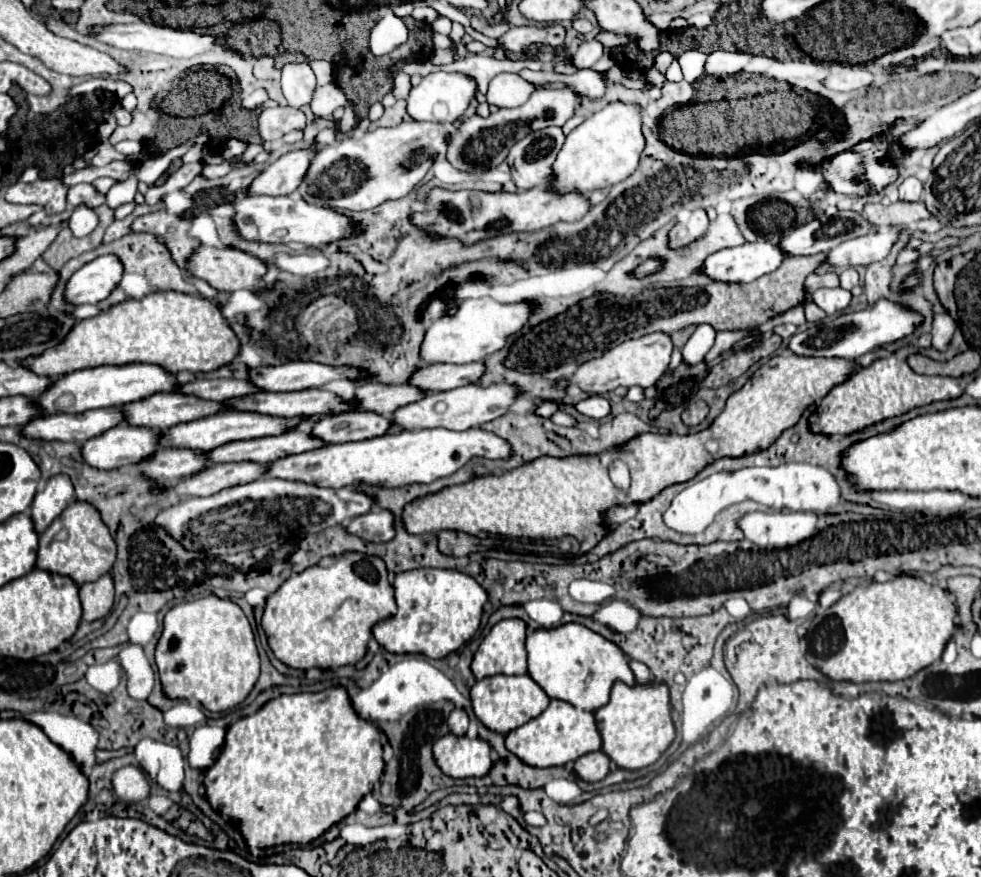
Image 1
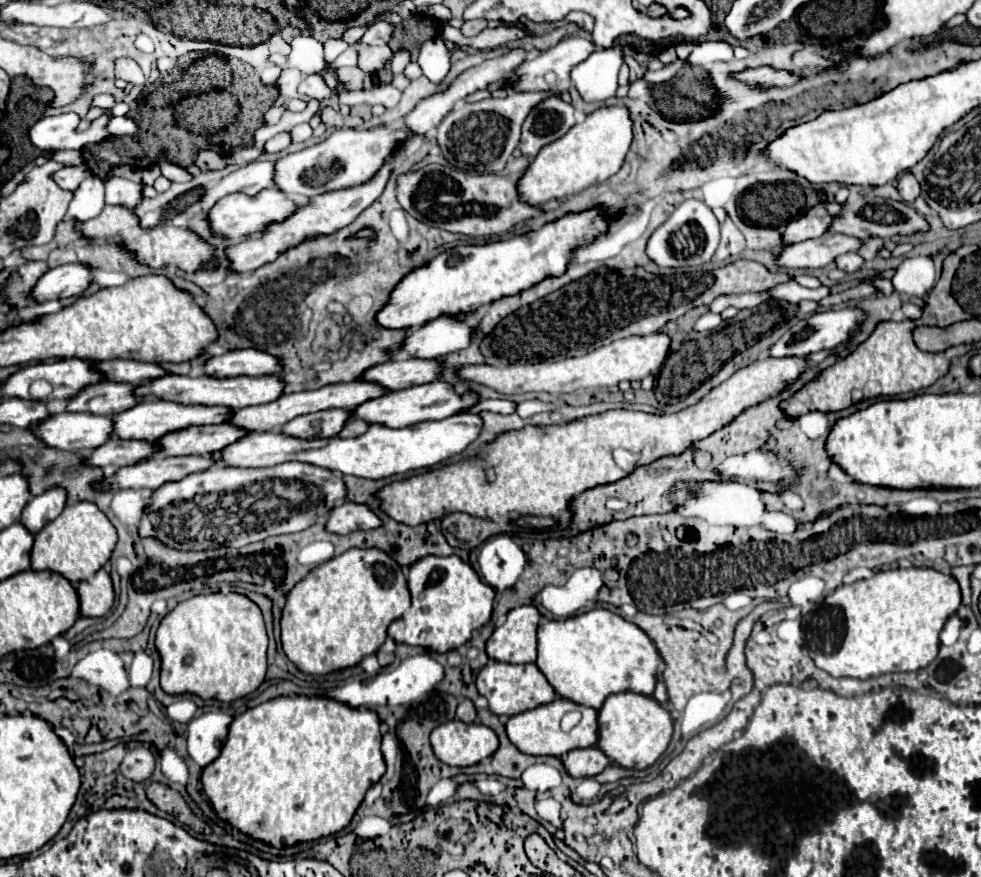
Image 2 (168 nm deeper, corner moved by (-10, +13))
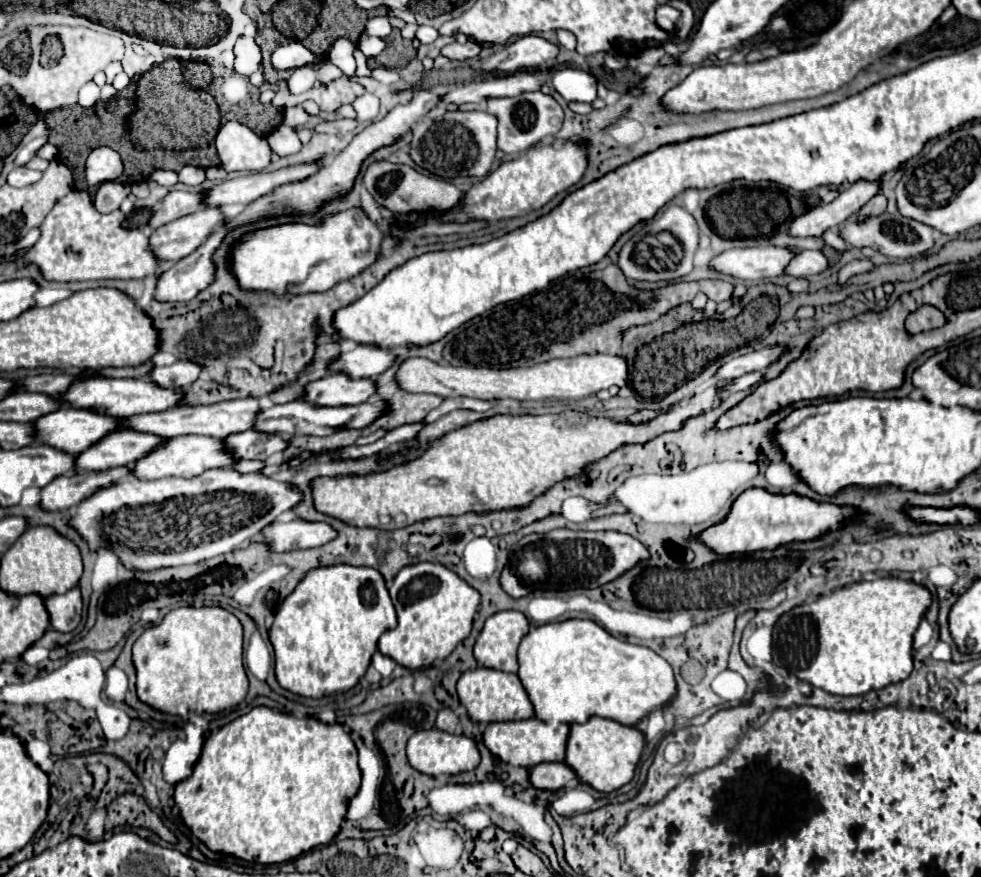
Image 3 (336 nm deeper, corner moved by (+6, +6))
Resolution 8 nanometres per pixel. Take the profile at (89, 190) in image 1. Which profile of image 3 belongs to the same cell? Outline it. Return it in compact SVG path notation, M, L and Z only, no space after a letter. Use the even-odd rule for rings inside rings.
M16 167L10 175L8 175L8 183L12 187L26 187L26 185L34 185L36 181L42 179L40 171L32 171L28 167Z

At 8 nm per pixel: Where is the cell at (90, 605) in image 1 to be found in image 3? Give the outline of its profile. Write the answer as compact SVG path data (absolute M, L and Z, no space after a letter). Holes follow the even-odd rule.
M72 587L64 595L50 595L44 599L50 613L50 625L62 633L74 631L82 619L82 593L80 587Z

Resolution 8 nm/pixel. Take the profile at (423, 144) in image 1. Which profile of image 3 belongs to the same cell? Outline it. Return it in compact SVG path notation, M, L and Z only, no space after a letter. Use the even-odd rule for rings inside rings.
M324 159L290 165L278 171L270 171L270 173L248 173L244 177L226 179L222 183L212 185L212 193L208 195L206 205L210 207L224 207L224 205L234 205L234 203L248 205L280 185L308 179L312 173L320 171L320 167L324 167Z

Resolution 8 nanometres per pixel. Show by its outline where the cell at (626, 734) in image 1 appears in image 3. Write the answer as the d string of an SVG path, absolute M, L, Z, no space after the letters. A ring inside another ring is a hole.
M594 715L586 723L570 725L564 763L572 765L572 769L576 769L576 775L596 791L610 793L630 783L636 771L636 765L640 761L644 743L646 743L646 737L638 727L628 727L618 721Z

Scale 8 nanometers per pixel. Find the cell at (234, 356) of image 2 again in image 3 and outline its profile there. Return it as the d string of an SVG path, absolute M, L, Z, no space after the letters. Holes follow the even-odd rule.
M176 361L168 367L156 367L150 377L158 385L164 385L166 389L188 389L204 371L202 365L192 361Z

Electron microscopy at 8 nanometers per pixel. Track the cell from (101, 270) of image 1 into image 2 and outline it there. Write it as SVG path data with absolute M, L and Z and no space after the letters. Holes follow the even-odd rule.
M82 264L56 266L38 278L30 296L36 302L64 300L64 298L80 296L90 284L90 274L92 270Z

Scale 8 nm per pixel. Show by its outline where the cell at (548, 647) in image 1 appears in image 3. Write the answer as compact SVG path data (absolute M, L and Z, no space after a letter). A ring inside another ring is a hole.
M568 619L532 627L518 647L518 677L542 721L586 723L592 715L636 725L676 693L672 667L650 647L612 637L590 619Z

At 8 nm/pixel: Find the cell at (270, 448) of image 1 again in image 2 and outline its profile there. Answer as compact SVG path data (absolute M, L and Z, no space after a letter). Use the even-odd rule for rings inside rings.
M224 422L224 426L192 426L192 430L168 434L168 438L160 438L158 442L164 446L164 450L160 450L162 456L208 456L210 452L222 450L224 446L240 440L244 434L246 430Z

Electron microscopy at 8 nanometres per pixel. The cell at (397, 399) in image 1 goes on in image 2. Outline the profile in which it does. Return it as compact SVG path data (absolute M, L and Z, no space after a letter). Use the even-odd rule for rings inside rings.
M348 382L348 384L332 384L332 386L324 386L320 390L308 390L308 392L294 392L294 394L282 394L276 402L266 402L260 406L246 406L240 410L232 410L232 426L240 426L248 432L268 432L268 430L278 430L280 426L284 426L286 422L290 422L296 416L302 414L312 414L312 412L320 412L320 410L328 410L328 408L344 408L344 410L352 410L358 404L370 400L370 398L378 398L382 396L384 390L376 384L370 382Z

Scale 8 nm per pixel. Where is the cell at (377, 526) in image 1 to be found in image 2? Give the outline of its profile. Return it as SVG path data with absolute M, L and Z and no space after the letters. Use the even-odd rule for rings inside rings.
M344 500L344 502L336 502L324 528L332 534L344 536L344 534L350 534L356 530L378 528L380 524L382 522L368 506L360 506L360 504L352 504L352 502Z

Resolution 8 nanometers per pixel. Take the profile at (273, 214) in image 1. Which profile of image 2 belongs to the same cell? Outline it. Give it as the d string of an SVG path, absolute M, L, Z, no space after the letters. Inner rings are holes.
M264 188L256 196L246 196L246 194L236 192L236 194L228 194L228 196L220 198L206 214L206 220L208 220L214 236L222 236L228 242L238 242L246 236L258 236L266 228L266 224L288 218L296 208L298 208L298 204L294 200L290 200L284 192L280 192L276 188Z

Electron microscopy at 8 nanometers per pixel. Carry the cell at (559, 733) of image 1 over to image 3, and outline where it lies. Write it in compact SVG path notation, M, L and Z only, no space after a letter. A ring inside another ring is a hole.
M536 717L522 721L498 721L490 723L488 729L484 731L484 745L500 761L508 761L510 765L524 765L530 769L546 761L564 761L568 735L570 735L570 725L566 723L550 725Z

